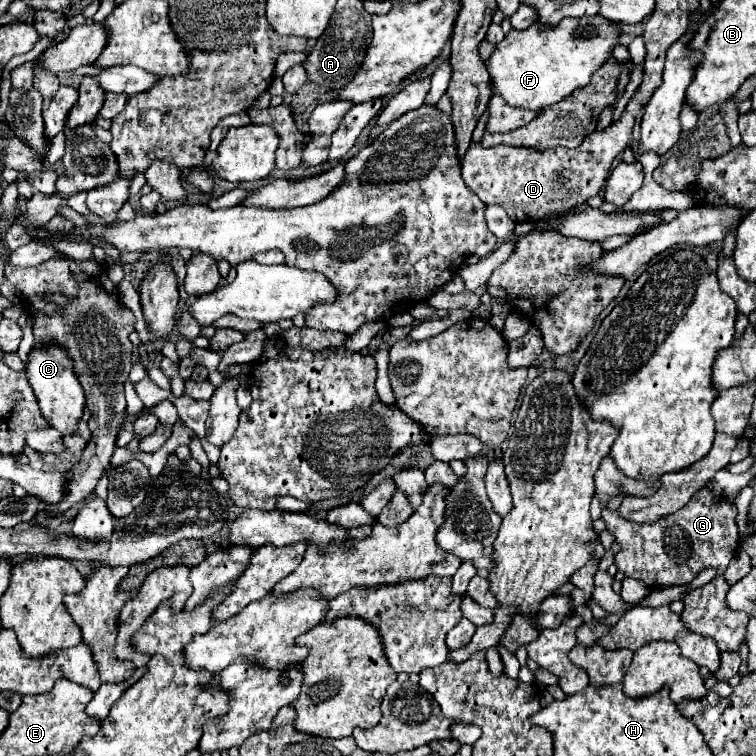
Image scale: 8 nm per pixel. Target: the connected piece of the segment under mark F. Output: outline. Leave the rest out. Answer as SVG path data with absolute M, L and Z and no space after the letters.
M602 16L564 18L552 28L534 22L522 32L512 30L496 46L486 68L492 76L494 90L500 92L510 106L540 110L564 100L574 90L584 88L600 64L612 56L614 44L620 42L618 38L620 28Z

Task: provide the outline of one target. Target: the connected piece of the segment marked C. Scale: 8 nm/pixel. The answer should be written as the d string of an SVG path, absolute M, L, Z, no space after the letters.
M46 344L46 346L34 346L28 354L26 364L26 376L34 390L34 396L40 404L40 410L46 418L46 422L52 428L58 428L62 434L70 434L76 430L76 424L82 416L82 410L86 406L86 398L82 392L82 386L74 374L72 358L58 346L58 344Z

